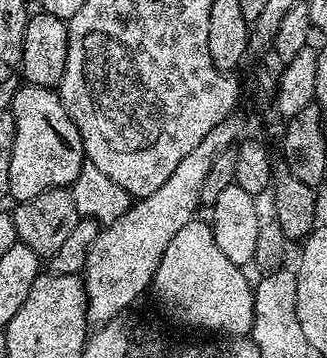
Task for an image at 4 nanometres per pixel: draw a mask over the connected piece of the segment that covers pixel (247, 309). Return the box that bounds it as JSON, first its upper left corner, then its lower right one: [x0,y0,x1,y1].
[151,219,254,338]

